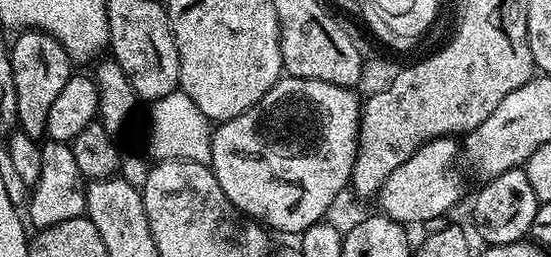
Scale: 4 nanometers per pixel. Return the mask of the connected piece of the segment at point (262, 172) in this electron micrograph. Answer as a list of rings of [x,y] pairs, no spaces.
[[[283,75],[258,100],[257,105],[253,105],[252,108],[240,115],[236,115],[230,121],[221,122],[213,130],[214,138],[212,139],[209,166],[214,170],[214,175],[219,180],[224,195],[235,204],[235,207],[240,212],[259,223],[265,223],[271,230],[279,229],[282,233],[301,235],[308,227],[318,224],[319,221],[327,216],[326,212],[333,207],[334,200],[341,195],[342,188],[347,188],[350,185],[350,176],[354,170],[354,160],[356,159],[356,151],[358,150],[358,121],[362,117],[360,97],[357,97],[354,92],[353,88],[337,85],[336,83],[324,83],[320,79],[304,79],[303,77]]]

